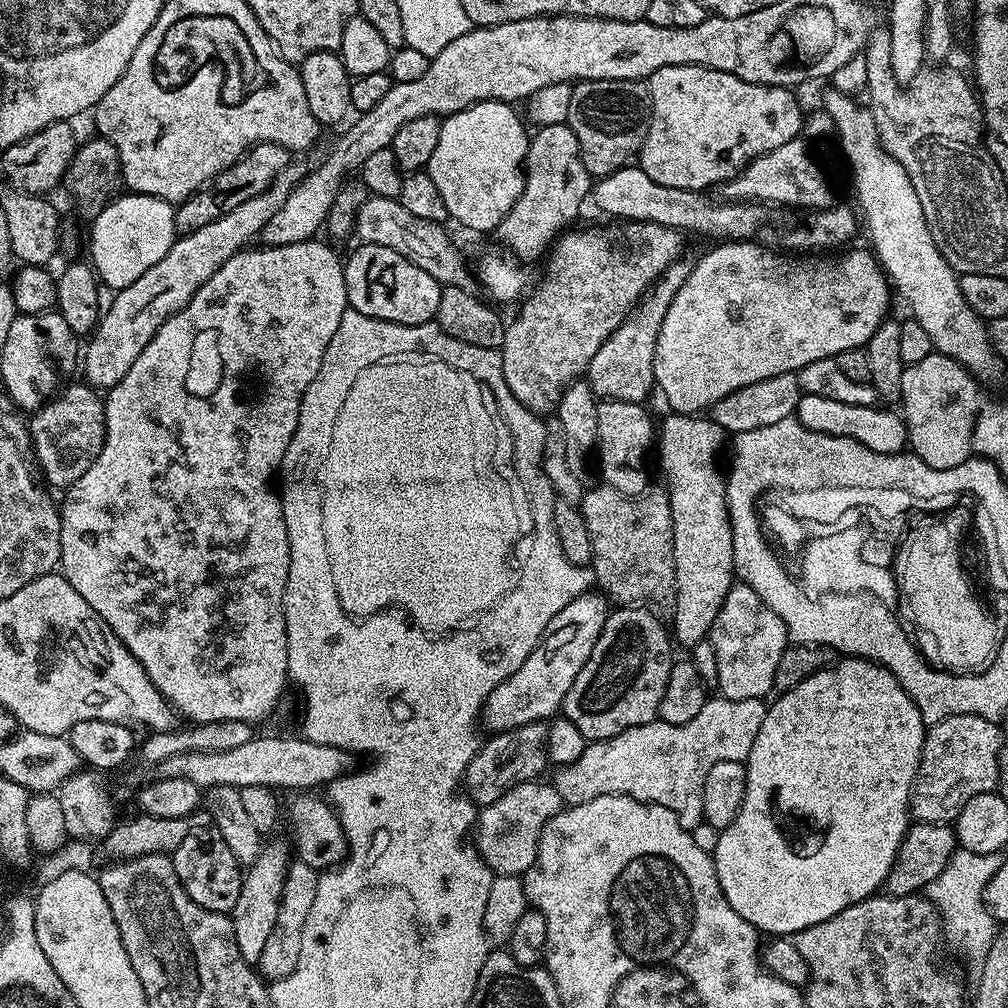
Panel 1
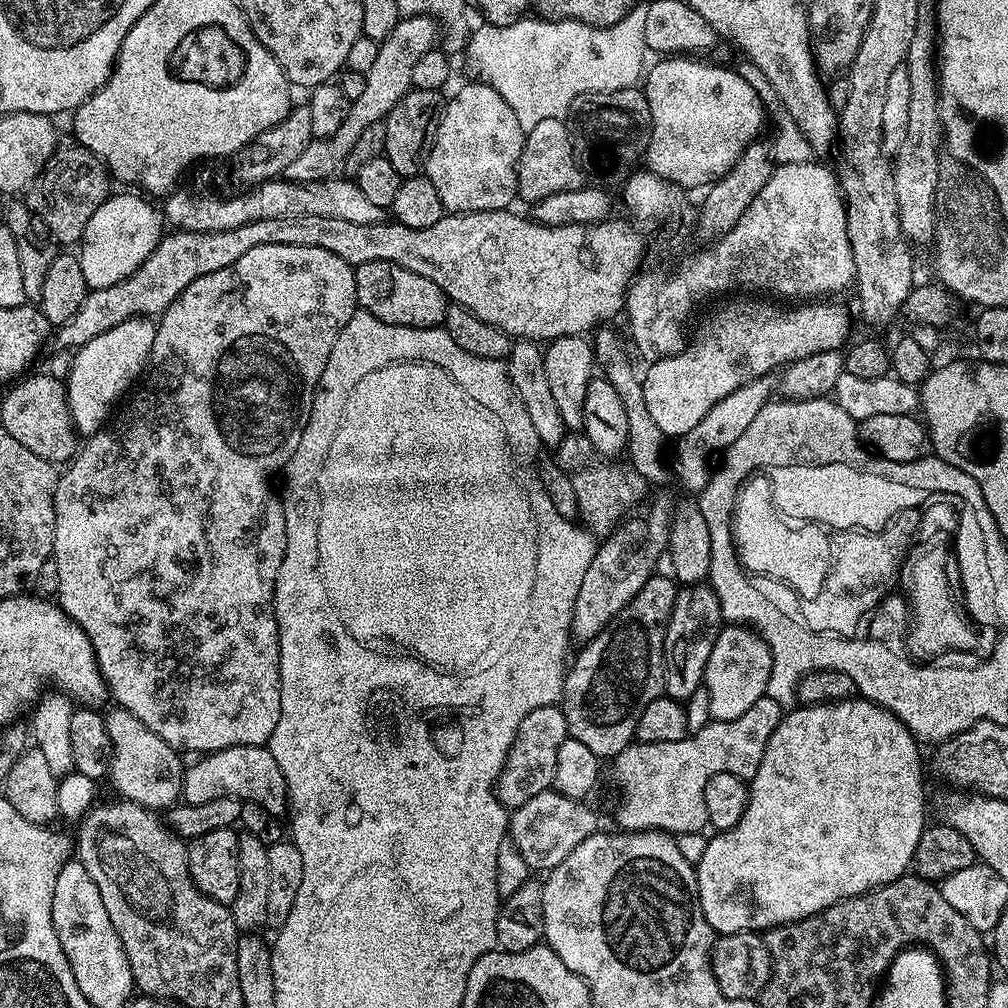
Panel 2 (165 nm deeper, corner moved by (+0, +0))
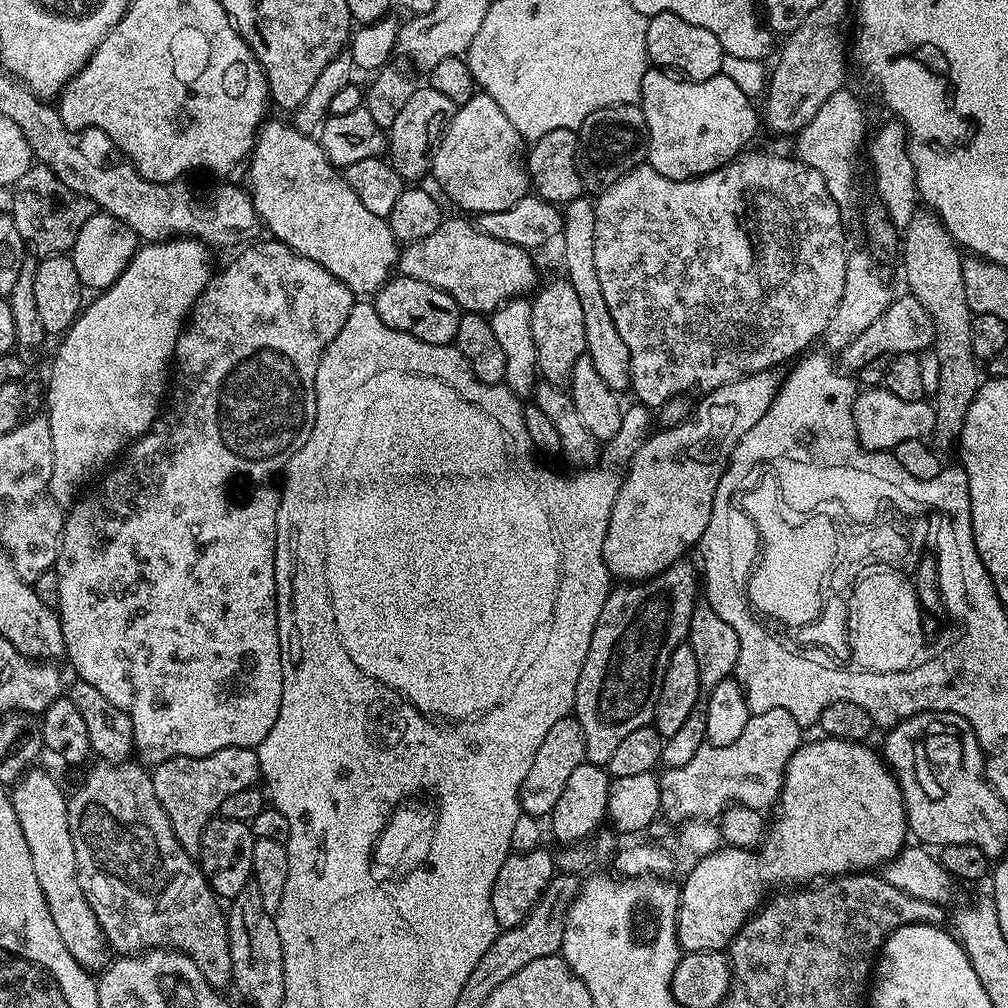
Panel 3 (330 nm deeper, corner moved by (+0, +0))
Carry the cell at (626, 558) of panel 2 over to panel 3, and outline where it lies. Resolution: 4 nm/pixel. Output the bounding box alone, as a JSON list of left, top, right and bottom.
[604,370,782,581]

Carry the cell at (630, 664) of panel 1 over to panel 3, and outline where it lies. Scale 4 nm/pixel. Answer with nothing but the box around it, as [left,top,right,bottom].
[574,559,702,766]

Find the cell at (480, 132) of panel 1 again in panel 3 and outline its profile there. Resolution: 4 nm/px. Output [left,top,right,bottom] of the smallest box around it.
[431,94,530,214]

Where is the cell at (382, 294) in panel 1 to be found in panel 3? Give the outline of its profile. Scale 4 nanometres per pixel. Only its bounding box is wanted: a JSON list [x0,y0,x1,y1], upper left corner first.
[374,274,462,344]

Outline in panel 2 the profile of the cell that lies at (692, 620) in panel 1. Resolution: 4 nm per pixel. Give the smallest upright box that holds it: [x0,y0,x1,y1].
[664,583,725,702]

